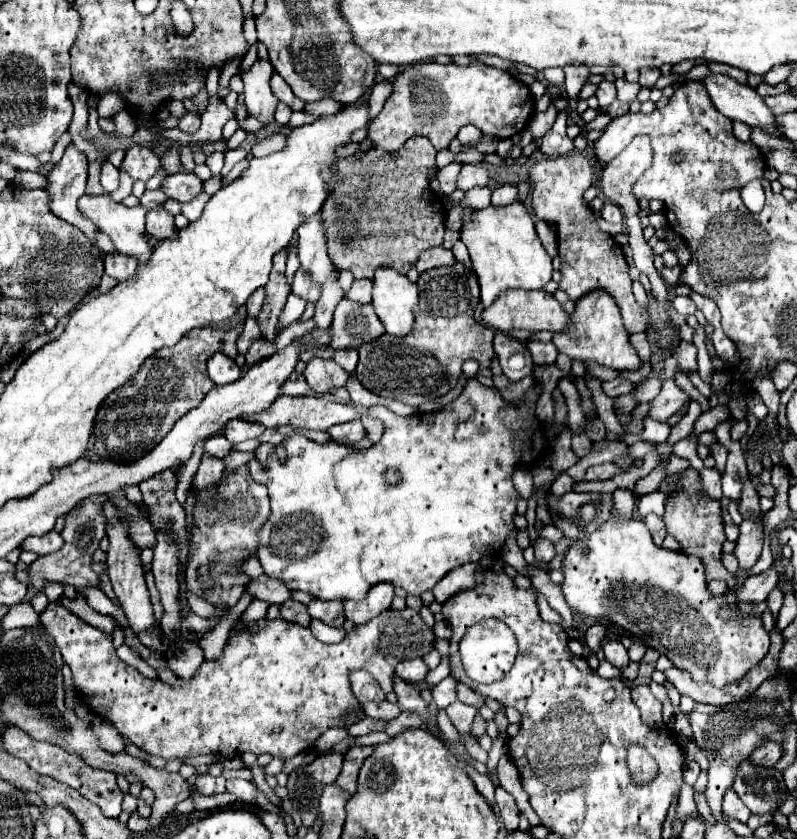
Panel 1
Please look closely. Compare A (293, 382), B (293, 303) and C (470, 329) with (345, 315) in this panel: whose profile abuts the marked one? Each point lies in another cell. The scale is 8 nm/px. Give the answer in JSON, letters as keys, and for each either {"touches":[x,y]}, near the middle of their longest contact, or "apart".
{"A":"apart","B":"apart","C":{"touches":[372,341]}}

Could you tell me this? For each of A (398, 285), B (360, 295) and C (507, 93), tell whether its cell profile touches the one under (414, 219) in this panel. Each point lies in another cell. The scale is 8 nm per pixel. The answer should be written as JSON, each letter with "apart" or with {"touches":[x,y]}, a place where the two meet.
{"A":{"touches":[390,268]},"B":{"touches":[363,278]},"C":{"touches":[405,142]}}

